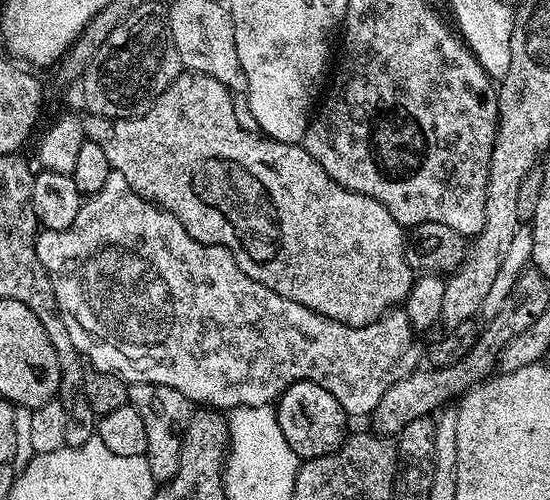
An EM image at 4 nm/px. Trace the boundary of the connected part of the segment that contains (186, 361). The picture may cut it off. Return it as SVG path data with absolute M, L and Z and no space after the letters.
M110 171L108 182L89 198L83 199L80 214L76 214L76 222L64 230L52 230L47 228L39 231L34 249L38 255L38 261L44 266L48 278L52 282L54 297L58 303L58 310L62 313L62 321L72 338L72 342L78 348L78 355L90 360L95 369L100 372L111 372L113 376L121 376L127 385L132 384L159 384L160 386L172 386L180 390L195 405L209 406L214 410L233 410L243 406L260 406L261 404L273 405L282 391L296 382L316 382L316 386L324 386L336 402L340 402L342 409L351 417L369 417L376 410L376 402L386 390L396 382L400 382L419 367L418 348L414 345L415 329L411 328L410 320L405 311L391 310L385 316L381 316L376 322L368 326L353 328L347 324L341 324L335 320L324 318L296 302L288 302L288 298L280 298L268 286L248 278L244 270L236 262L233 254L224 246L215 244L202 244L172 214L168 214L159 208L151 200L145 200L132 186L128 186L124 174Z

